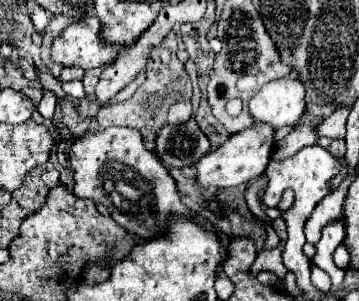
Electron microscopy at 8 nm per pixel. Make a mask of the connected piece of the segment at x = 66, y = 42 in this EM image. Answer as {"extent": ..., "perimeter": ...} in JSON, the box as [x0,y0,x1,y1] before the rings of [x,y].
{"extent":[51,17,117,69],"perimeter":[[[85,17],[81,21],[75,21],[63,29],[63,33],[53,41],[51,47],[51,61],[59,63],[61,67],[81,67],[81,69],[91,69],[91,67],[101,67],[111,63],[117,57],[117,47],[107,45],[101,47],[99,43],[99,19],[97,17]]]}

